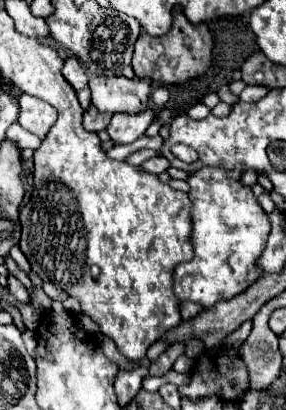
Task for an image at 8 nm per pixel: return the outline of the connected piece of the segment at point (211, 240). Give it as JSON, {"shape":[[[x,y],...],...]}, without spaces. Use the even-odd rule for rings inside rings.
{"shape":[[[213,167],[213,171],[195,171],[189,175],[189,197],[191,197],[191,247],[193,247],[193,259],[179,263],[173,271],[173,291],[179,301],[195,301],[203,307],[213,307],[217,301],[231,299],[233,295],[245,291],[251,283],[257,281],[257,259],[261,251],[265,249],[267,235],[269,235],[269,219],[261,205],[257,203],[257,197],[251,193],[251,187],[243,187],[239,183],[241,173],[233,171],[221,171]]]}

